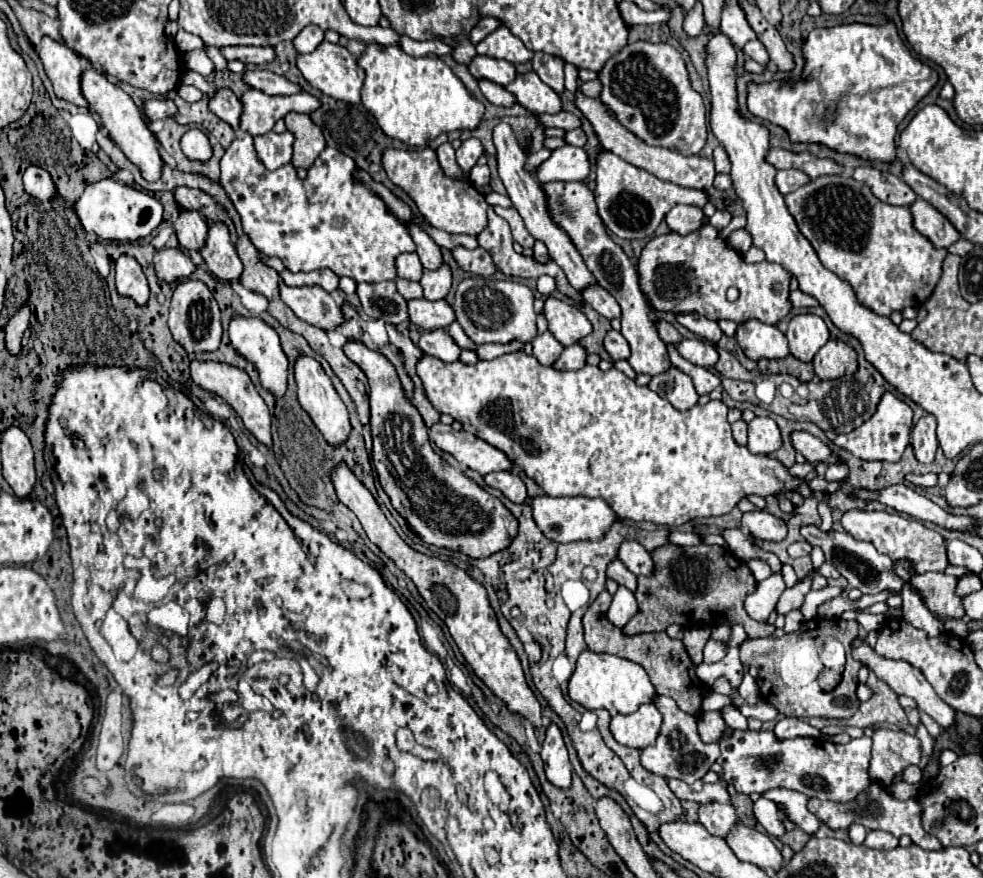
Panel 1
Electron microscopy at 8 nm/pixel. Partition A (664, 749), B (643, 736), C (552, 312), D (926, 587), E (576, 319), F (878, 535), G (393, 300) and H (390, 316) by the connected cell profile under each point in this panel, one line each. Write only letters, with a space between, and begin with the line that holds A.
A
B
C E
D
F
G H

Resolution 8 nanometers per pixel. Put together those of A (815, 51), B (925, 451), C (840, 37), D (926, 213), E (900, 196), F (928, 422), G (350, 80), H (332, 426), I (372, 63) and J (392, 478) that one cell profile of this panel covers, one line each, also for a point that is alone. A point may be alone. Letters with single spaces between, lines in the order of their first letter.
A C
B F
D
E
G
H
I
J

